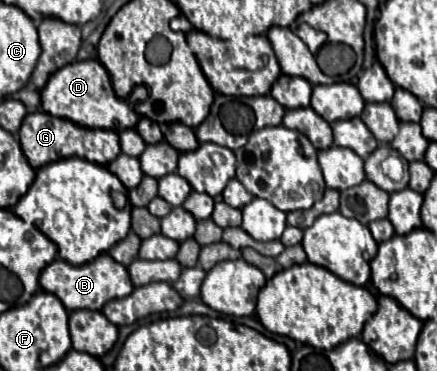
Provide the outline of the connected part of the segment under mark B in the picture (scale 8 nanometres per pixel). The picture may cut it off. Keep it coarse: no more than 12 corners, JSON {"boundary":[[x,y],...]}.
{"boundary":[[107,253],[71,265],[57,257],[39,283],[67,311],[99,311],[133,291]]}

